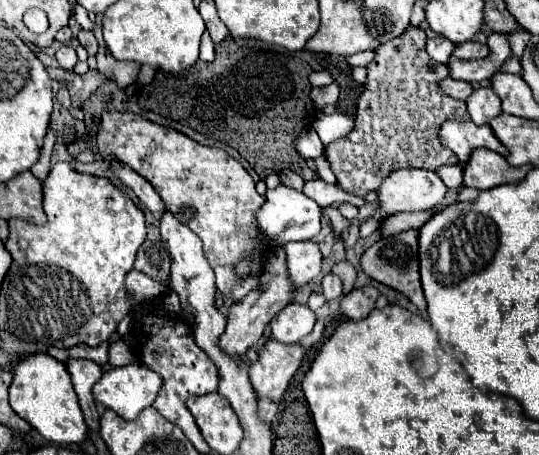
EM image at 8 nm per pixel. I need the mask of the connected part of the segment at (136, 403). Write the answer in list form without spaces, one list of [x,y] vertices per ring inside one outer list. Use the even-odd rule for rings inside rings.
[[[130,363],[130,365],[124,365],[124,367],[112,367],[92,387],[94,401],[102,403],[106,409],[112,409],[116,415],[120,415],[126,421],[136,419],[142,409],[152,405],[158,391],[160,391],[160,377],[154,371],[148,371],[146,367],[140,367],[140,363]]]

